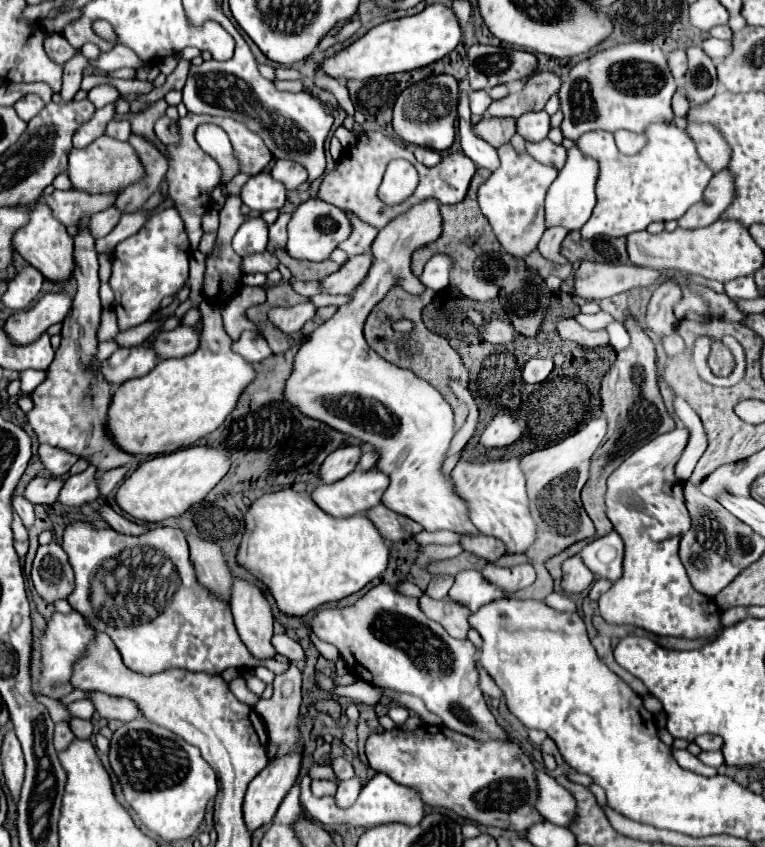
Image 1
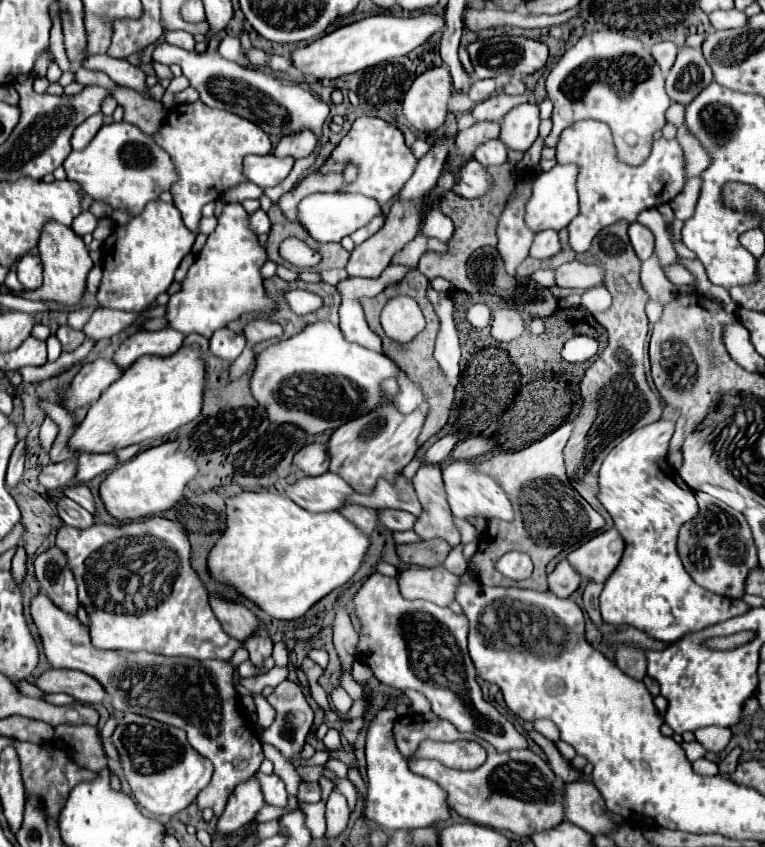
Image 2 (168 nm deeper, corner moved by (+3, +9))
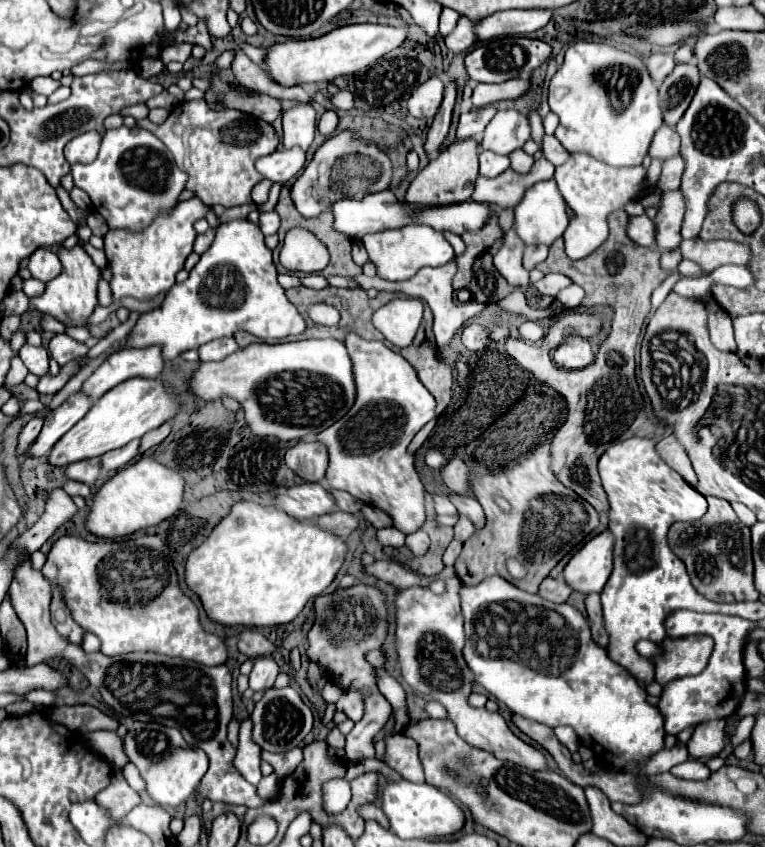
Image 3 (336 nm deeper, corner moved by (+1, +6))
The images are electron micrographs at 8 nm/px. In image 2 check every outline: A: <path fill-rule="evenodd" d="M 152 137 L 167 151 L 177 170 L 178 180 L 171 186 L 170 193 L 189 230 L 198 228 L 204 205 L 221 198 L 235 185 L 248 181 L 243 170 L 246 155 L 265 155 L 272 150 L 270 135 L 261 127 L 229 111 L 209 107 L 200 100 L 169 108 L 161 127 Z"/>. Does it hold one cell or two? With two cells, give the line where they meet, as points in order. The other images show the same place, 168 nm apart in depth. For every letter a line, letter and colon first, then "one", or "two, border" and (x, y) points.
A: one

